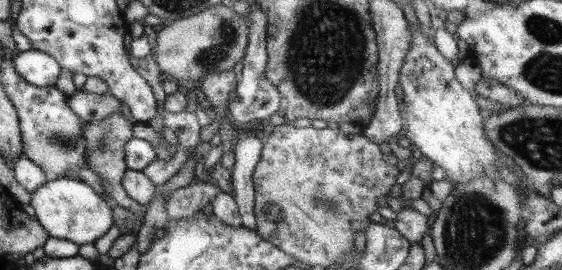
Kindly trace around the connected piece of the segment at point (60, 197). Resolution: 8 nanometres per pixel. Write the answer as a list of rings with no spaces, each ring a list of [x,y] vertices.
[[[61,177],[37,187],[31,193],[30,205],[34,218],[43,227],[47,236],[68,240],[73,244],[93,244],[113,224],[112,210],[98,194],[84,182],[71,177]]]

